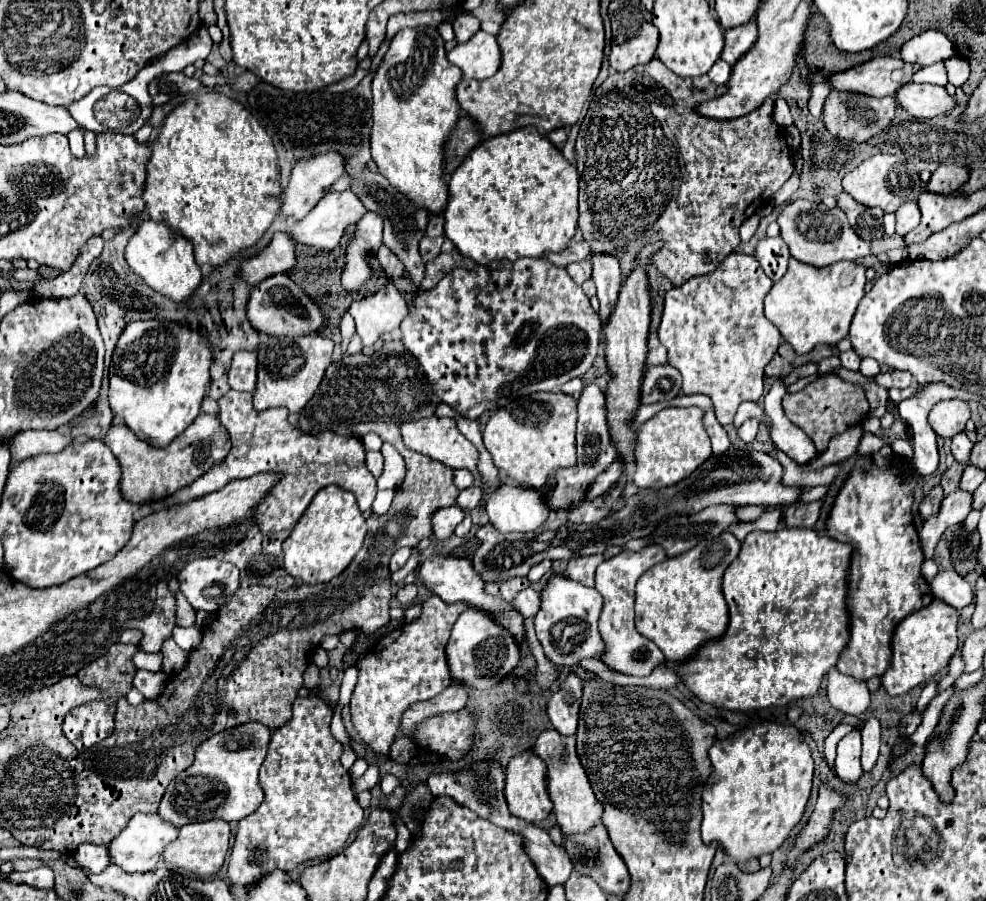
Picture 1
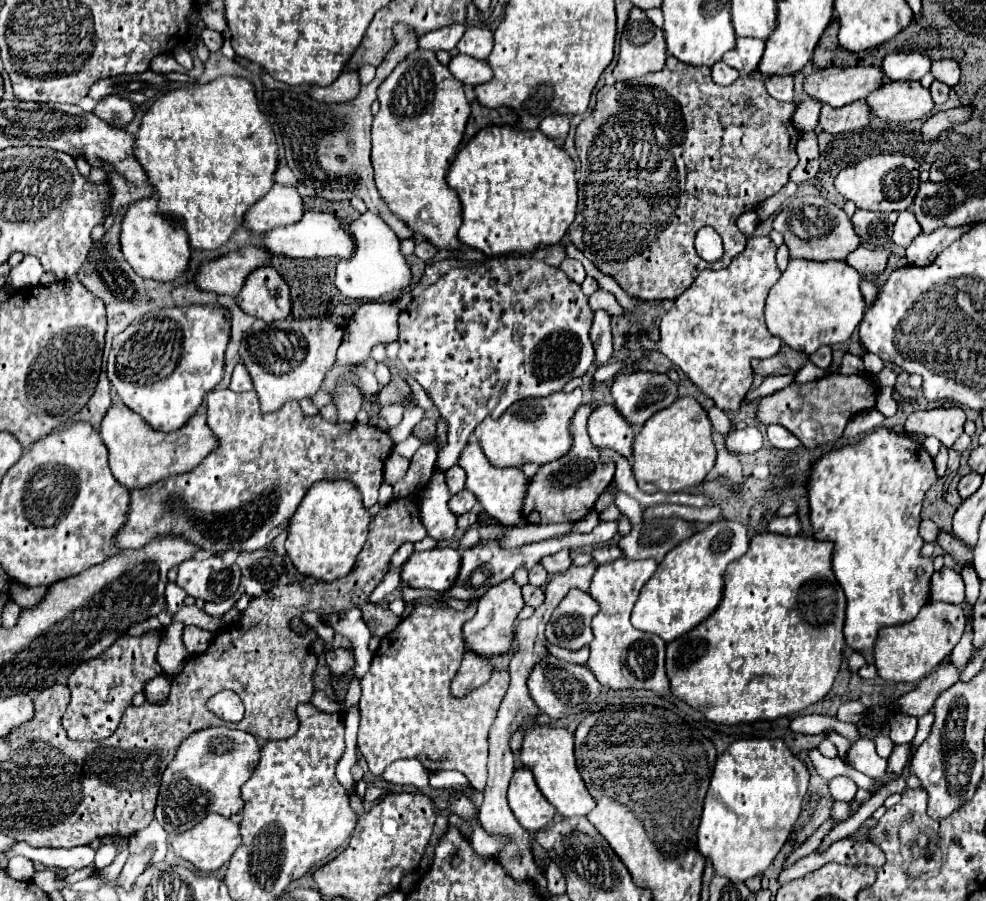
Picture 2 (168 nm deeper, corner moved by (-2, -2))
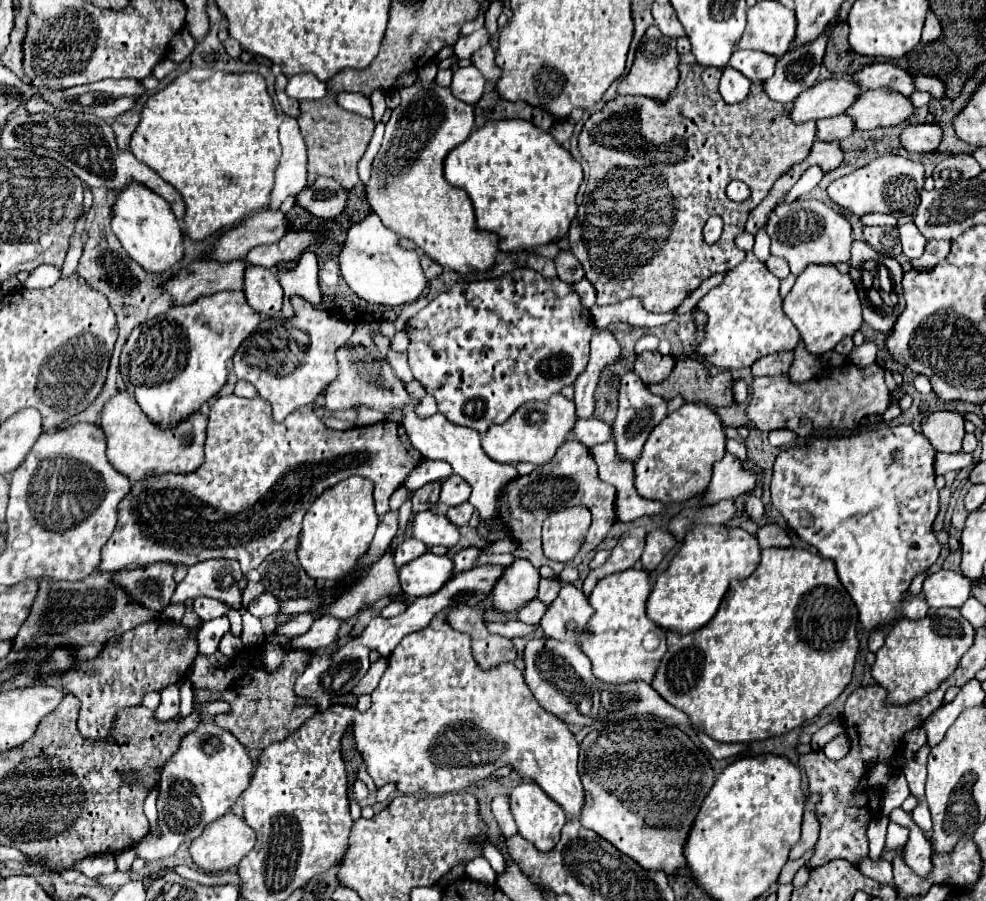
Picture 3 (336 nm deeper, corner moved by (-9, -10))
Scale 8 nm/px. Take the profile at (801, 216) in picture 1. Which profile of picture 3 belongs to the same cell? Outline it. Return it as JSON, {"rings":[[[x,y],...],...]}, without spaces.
{"rings":[[[795,200],[791,204],[779,202],[777,208],[769,214],[769,222],[765,230],[771,238],[771,254],[785,258],[789,262],[791,274],[795,276],[799,276],[807,264],[837,264],[837,262],[849,262],[851,258],[853,230],[849,220],[819,200]]]}

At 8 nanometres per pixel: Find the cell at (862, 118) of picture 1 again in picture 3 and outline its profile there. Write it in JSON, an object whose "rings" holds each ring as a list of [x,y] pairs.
{"rings":[[[847,114],[837,116],[837,118],[817,120],[817,136],[823,142],[843,140],[843,138],[851,136],[853,130],[855,130],[855,120],[851,120],[851,116],[847,116]]]}

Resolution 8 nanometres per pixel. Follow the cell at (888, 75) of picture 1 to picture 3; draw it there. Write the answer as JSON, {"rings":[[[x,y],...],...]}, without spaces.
{"rings":[[[831,76],[823,82],[817,82],[809,90],[801,92],[799,100],[795,100],[791,108],[791,116],[799,124],[807,120],[839,116],[853,106],[859,94],[861,94],[861,88],[857,82]]]}

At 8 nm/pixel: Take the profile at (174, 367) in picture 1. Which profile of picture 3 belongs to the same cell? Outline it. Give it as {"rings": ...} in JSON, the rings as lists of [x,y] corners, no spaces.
{"rings":[[[217,292],[187,306],[173,306],[169,312],[143,322],[131,332],[121,352],[121,376],[125,388],[153,424],[169,430],[175,428],[191,414],[199,412],[201,404],[227,384],[227,362],[233,358],[241,342],[257,328],[259,320],[259,314],[247,304],[243,292]]]}

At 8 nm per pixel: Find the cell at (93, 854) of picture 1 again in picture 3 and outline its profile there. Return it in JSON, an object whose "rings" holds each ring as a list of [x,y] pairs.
{"rings":[[[123,848],[119,854],[115,854],[117,870],[121,870],[121,872],[129,872],[129,870],[131,870],[131,864],[135,862],[135,858],[137,858],[135,848]]]}

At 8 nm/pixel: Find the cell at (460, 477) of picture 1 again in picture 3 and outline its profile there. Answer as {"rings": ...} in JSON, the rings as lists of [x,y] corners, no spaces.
{"rings":[[[453,474],[453,476],[449,476],[443,482],[441,496],[439,496],[439,504],[445,506],[445,508],[451,508],[451,506],[457,506],[457,504],[467,502],[467,496],[469,494],[471,494],[471,486],[461,476]]]}

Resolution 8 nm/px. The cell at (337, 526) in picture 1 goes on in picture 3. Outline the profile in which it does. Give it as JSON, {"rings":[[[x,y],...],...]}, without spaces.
{"rings":[[[351,476],[327,488],[327,492],[323,492],[323,496],[311,504],[299,534],[297,556],[307,576],[339,582],[339,578],[347,576],[357,566],[357,560],[367,554],[377,524],[379,518],[373,506],[371,482],[367,478]]]}

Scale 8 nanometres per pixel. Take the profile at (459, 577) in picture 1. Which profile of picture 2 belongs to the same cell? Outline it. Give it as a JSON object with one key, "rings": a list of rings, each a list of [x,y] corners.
{"rings":[[[432,548],[414,552],[400,572],[400,578],[410,588],[428,588],[434,592],[448,590],[460,570],[460,552],[454,548]]]}

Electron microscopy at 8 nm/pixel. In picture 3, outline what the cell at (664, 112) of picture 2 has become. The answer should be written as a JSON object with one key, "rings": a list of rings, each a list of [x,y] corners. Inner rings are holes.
{"rings":[[[679,64],[679,72],[681,80],[665,102],[647,96],[617,96],[599,112],[591,114],[579,134],[579,152],[589,164],[589,180],[577,218],[569,230],[569,242],[571,252],[585,270],[585,278],[597,290],[599,306],[639,298],[649,312],[673,312],[705,278],[717,272],[729,272],[743,262],[745,252],[735,246],[735,236],[745,230],[749,212],[785,172],[807,158],[815,142],[815,122],[795,124],[789,106],[773,102],[761,82],[751,84],[747,100],[727,104],[717,90],[719,68]],[[647,166],[659,166],[665,172],[637,172]],[[731,180],[749,184],[751,196],[745,202],[733,202],[725,194]],[[713,214],[723,218],[725,228],[721,240],[709,246],[703,240],[703,226]]]}

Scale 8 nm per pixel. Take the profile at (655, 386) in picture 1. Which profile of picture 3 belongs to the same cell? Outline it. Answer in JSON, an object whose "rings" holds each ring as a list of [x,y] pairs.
{"rings":[[[627,372],[621,378],[619,384],[619,410],[617,410],[617,418],[613,422],[613,438],[617,444],[617,452],[625,458],[625,460],[637,460],[641,456],[643,444],[649,436],[649,432],[667,416],[667,400],[663,396],[657,396],[653,392],[649,392],[649,388],[641,382],[641,378],[635,372]]]}

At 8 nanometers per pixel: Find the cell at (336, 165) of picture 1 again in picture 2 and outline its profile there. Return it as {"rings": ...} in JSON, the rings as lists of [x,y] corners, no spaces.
{"rings":[[[274,184],[272,190],[246,212],[244,226],[254,234],[266,234],[272,228],[296,224],[302,214],[302,198],[296,188]]]}

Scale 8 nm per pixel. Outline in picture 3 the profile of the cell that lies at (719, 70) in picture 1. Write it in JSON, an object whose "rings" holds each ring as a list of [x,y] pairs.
{"rings":[[[731,66],[723,70],[723,78],[719,84],[719,92],[727,104],[737,104],[747,98],[751,80],[747,80],[741,72],[735,72]]]}

